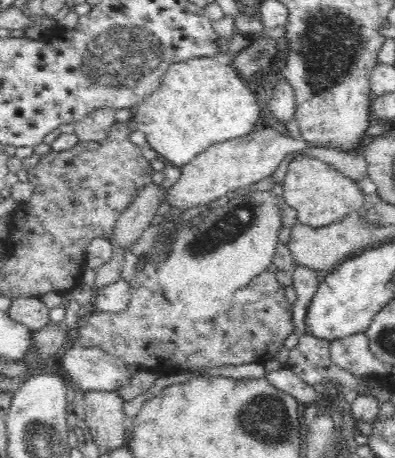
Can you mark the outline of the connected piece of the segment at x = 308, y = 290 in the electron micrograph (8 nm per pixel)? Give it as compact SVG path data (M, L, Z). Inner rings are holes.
M302 265L297 266L293 272L292 286L296 290L297 298L293 304L292 321L296 332L304 336L308 334L308 308L321 286L322 274Z

